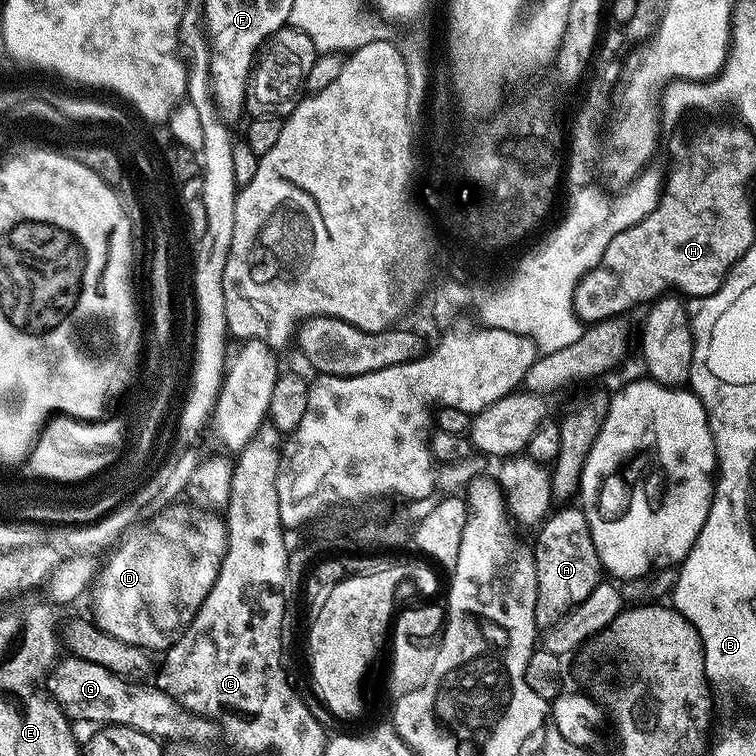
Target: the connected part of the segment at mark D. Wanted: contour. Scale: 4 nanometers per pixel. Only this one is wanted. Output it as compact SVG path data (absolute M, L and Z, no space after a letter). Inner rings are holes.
M192 502L161 507L156 516L137 523L111 549L112 557L103 561L90 592L91 619L106 634L118 638L118 642L145 650L167 650L188 629L202 602L206 602L206 594L210 594L210 586L214 586L220 573L227 541L228 525L219 511L197 507Z

